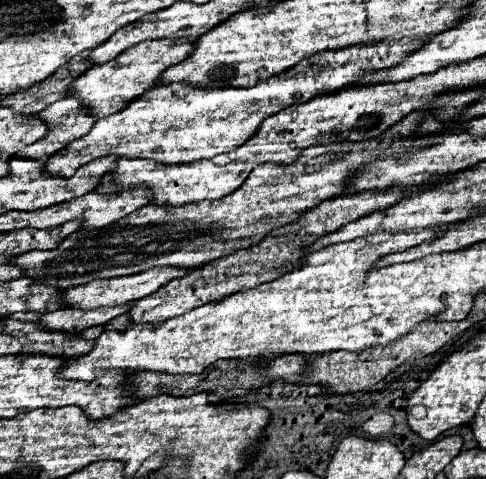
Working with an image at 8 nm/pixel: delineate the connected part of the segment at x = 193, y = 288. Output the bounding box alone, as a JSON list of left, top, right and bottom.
[129,189,413,323]

